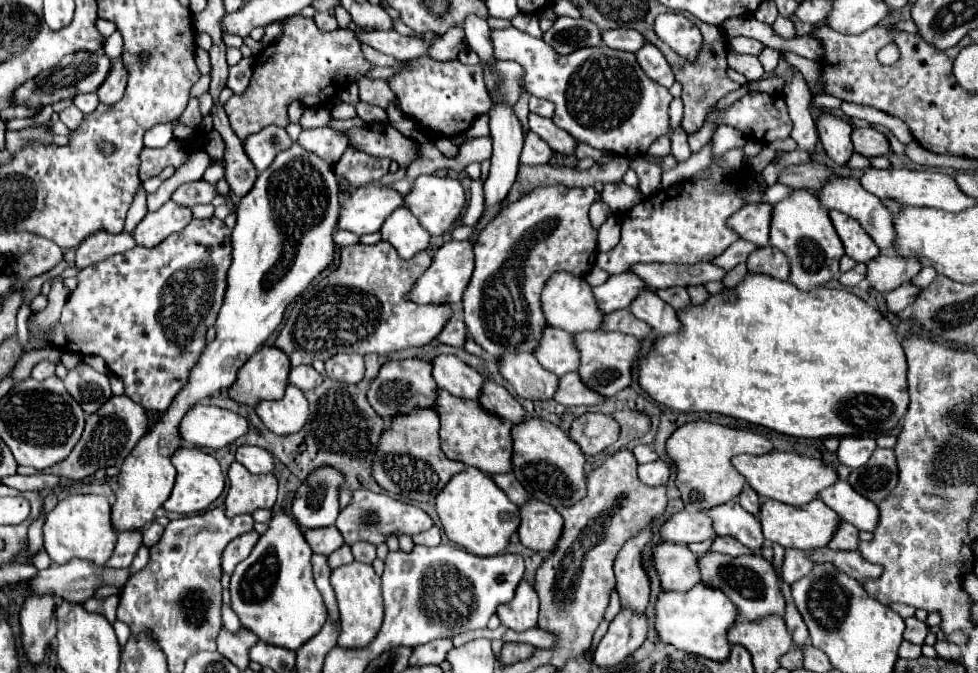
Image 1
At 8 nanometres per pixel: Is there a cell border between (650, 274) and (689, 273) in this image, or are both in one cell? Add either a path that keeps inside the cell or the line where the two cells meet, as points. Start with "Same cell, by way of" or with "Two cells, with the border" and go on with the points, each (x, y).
Same cell, by way of (669, 275)

